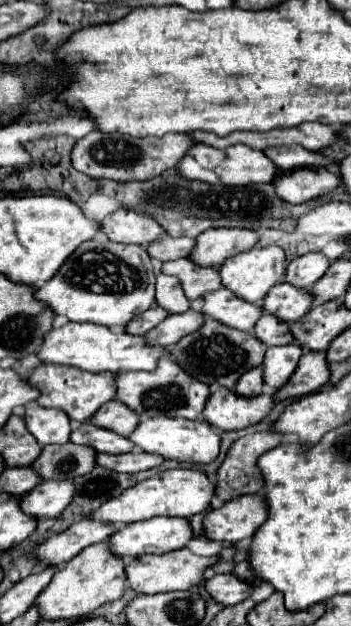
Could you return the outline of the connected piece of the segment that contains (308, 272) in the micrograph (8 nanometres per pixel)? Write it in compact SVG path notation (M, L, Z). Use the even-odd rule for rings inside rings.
M307 253L297 257L293 263L287 265L285 269L285 281L289 285L297 285L297 289L309 291L315 281L319 281L329 267L329 259L321 253Z

